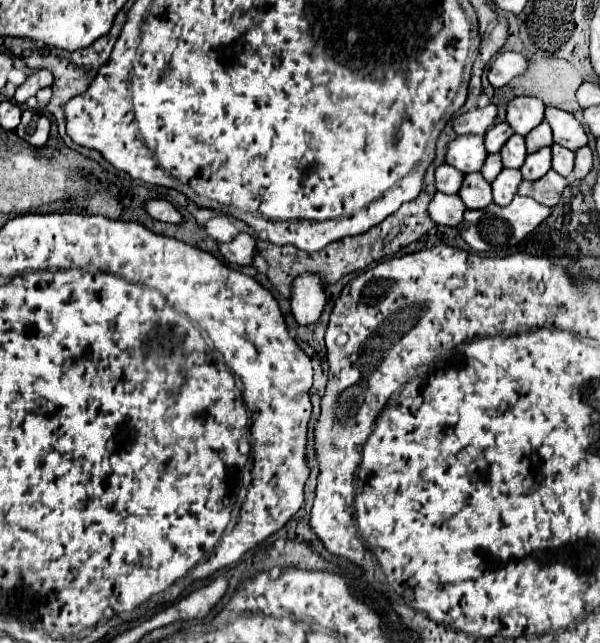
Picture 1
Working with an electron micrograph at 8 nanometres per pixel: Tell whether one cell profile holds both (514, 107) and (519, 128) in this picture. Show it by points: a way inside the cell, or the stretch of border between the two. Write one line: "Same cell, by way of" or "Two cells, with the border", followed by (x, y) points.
Same cell, by way of (513, 118)

